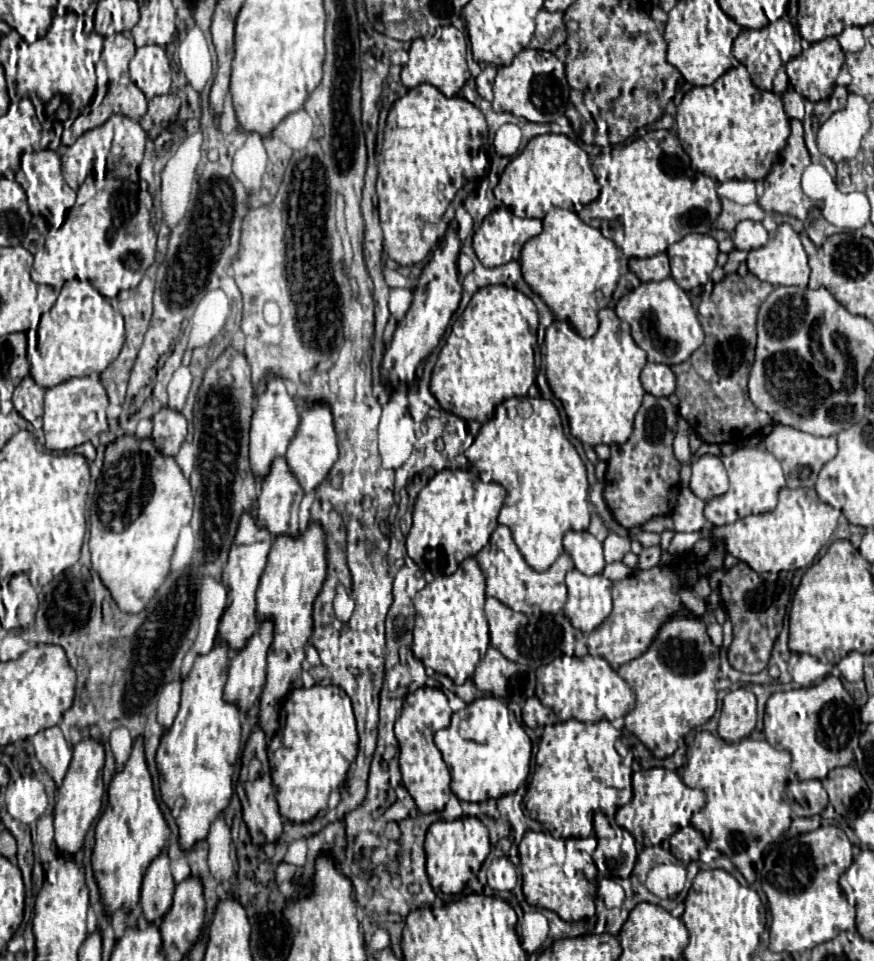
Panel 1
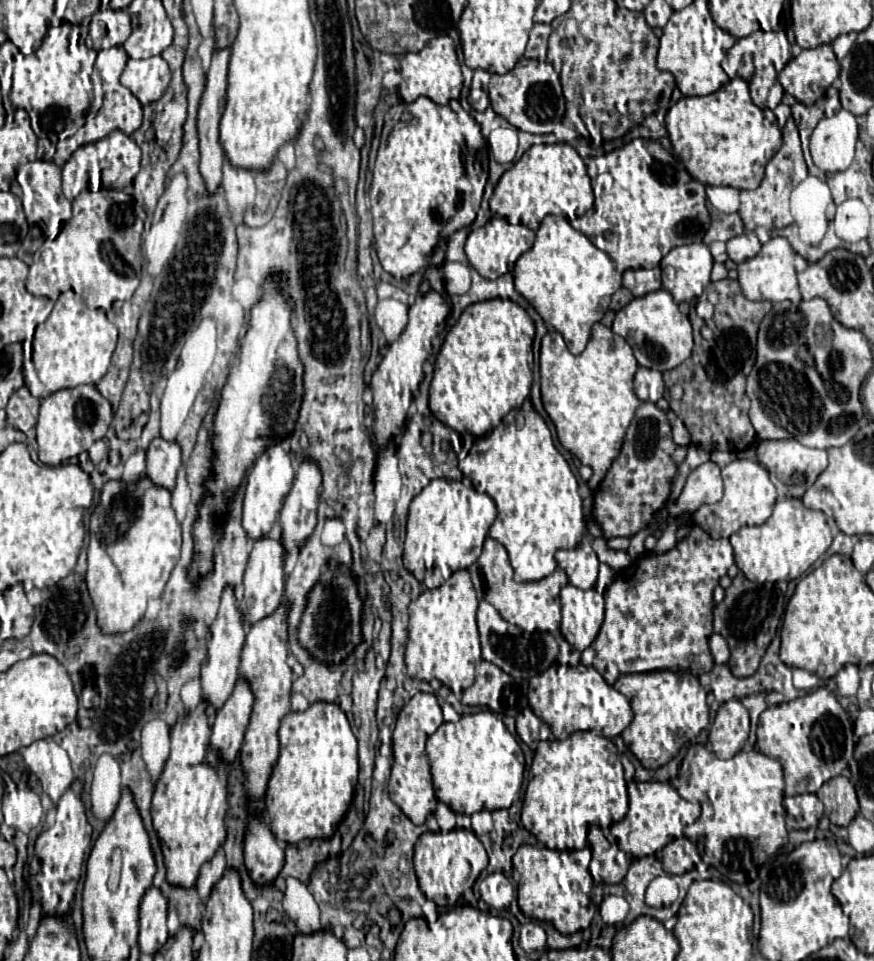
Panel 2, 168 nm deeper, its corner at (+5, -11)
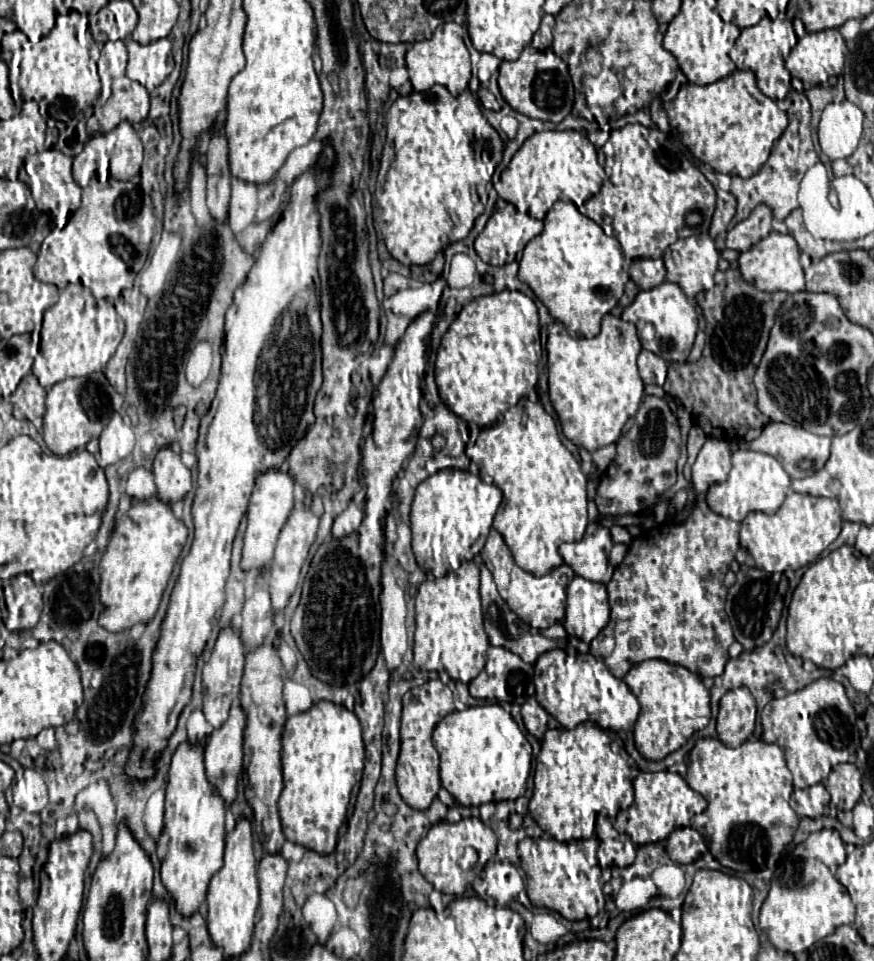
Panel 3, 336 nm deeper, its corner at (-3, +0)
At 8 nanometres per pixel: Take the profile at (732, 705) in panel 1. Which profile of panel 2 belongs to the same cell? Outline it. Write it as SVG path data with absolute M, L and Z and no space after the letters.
M733 699L719 707L711 725L709 743L719 759L731 759L739 753L745 739L749 737L749 711L741 701Z

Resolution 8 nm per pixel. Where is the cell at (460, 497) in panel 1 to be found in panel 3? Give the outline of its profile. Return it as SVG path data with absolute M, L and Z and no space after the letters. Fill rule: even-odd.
M445 468L423 480L411 504L411 545L419 568L441 578L455 570L451 560L458 560L457 568L463 560L473 560L487 540L501 500L503 494L495 484L485 484L467 470ZM453 556L457 559L451 559Z

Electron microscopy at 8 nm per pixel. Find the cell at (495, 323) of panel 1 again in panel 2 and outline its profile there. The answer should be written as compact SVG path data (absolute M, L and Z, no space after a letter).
M495 298L469 305L455 327L447 333L435 359L435 373L429 387L429 409L433 415L457 433L471 433L481 437L495 429L511 409L523 405L531 391L531 365L534 361L531 346L534 335L535 325L527 311L509 299Z

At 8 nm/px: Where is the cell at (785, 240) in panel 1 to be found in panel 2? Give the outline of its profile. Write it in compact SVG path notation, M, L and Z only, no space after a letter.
M773 237L769 239L761 251L739 263L737 267L737 273L739 273L739 285L743 289L743 293L747 295L747 299L751 301L793 301L793 303L799 303L801 301L801 293L799 293L799 285L797 285L797 277L795 277L795 265L793 265L793 257L795 257L795 251L791 247L791 243L783 237Z

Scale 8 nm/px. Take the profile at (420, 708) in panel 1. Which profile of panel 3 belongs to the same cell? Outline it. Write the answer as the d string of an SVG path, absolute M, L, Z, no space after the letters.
M440 679L429 680L423 686L411 688L403 696L403 718L400 723L400 752L395 768L397 788L401 798L415 810L425 810L441 788L439 780L439 754L431 742L433 728L439 720L455 710L453 694Z

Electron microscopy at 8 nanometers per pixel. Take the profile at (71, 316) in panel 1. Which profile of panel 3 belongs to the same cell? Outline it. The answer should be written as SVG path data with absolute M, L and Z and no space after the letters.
M67 284L63 294L59 296L57 304L51 306L45 316L43 325L39 330L31 332L31 345L38 346L31 354L36 354L32 366L32 373L39 378L39 384L51 388L53 384L69 378L69 376L87 376L91 372L99 372L105 368L109 358L115 354L125 332L125 322L115 312L113 304L107 300L97 300L91 292L87 292L81 284Z

